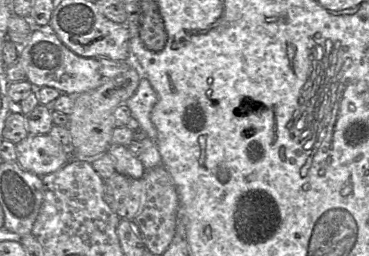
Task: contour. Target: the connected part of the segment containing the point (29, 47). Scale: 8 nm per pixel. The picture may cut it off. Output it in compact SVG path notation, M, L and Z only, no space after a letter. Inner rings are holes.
M42 26L42 27L33 27L31 32L31 37L29 43L26 45L26 47L20 52L19 54L19 61L22 63L23 68L26 72L27 81L29 81L36 90L41 87L53 87L62 93L68 94L68 95L78 95L84 92L88 92L90 90L94 90L98 88L100 85L104 83L104 79L112 79L112 78L104 78L100 72L100 61L98 58L87 58L82 57L71 51L67 46L65 46L60 39L57 37L57 35L50 29L49 26Z

